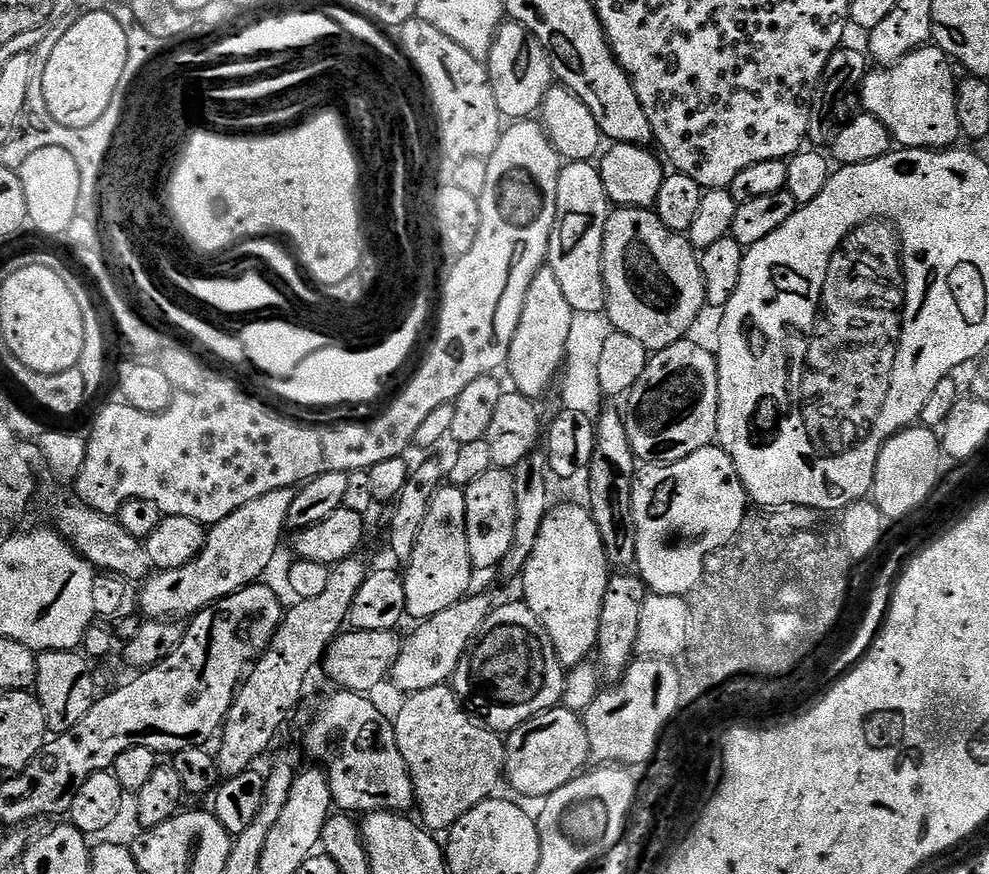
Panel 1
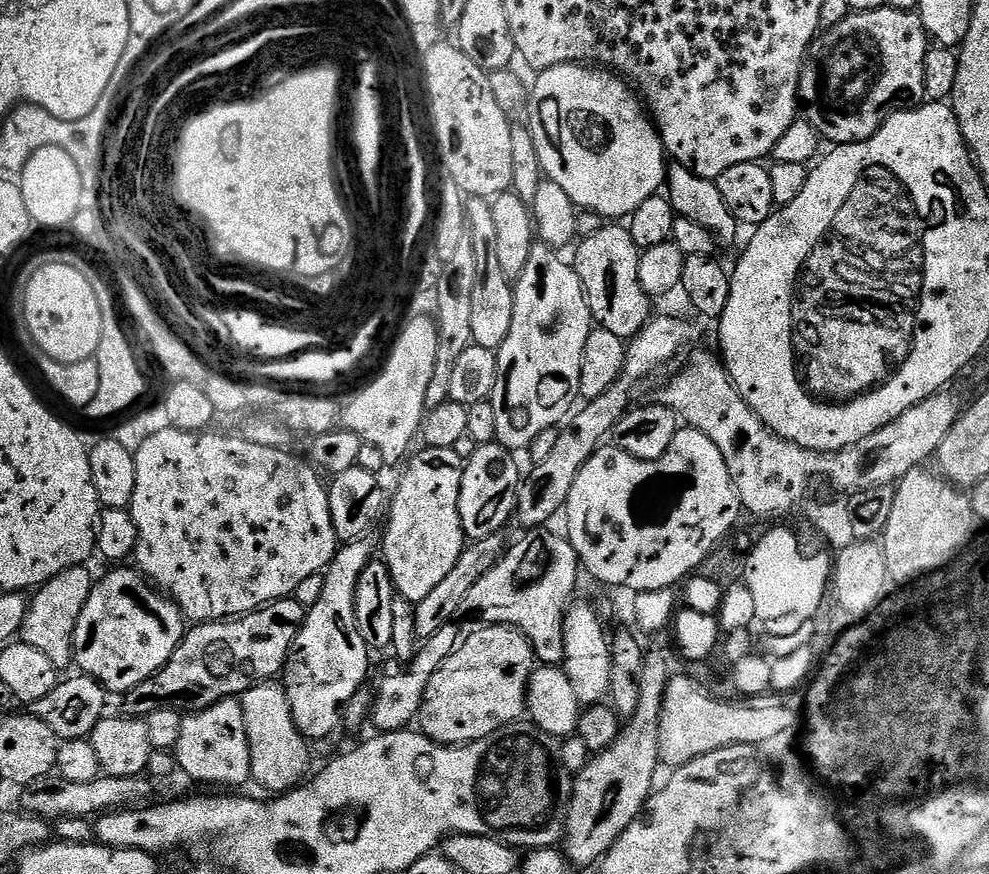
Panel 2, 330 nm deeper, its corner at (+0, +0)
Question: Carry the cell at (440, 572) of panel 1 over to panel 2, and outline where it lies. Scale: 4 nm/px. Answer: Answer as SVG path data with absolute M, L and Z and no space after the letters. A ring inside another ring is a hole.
M424 446L421 449L407 461L408 469L401 474L396 493L393 496L391 493L382 553L383 562L390 570L392 585L396 587L396 595L406 598L413 605L422 602L422 598L431 594L434 586L438 586L438 582L454 570L454 562L458 562L466 547L458 510L466 461L458 458L452 448Z

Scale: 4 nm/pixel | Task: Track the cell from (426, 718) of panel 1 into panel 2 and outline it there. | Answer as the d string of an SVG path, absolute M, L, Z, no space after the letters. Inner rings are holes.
M508 624L484 625L460 641L438 674L430 678L420 707L419 731L435 744L459 746L517 723L528 707L528 681L537 664L536 651L520 629Z

